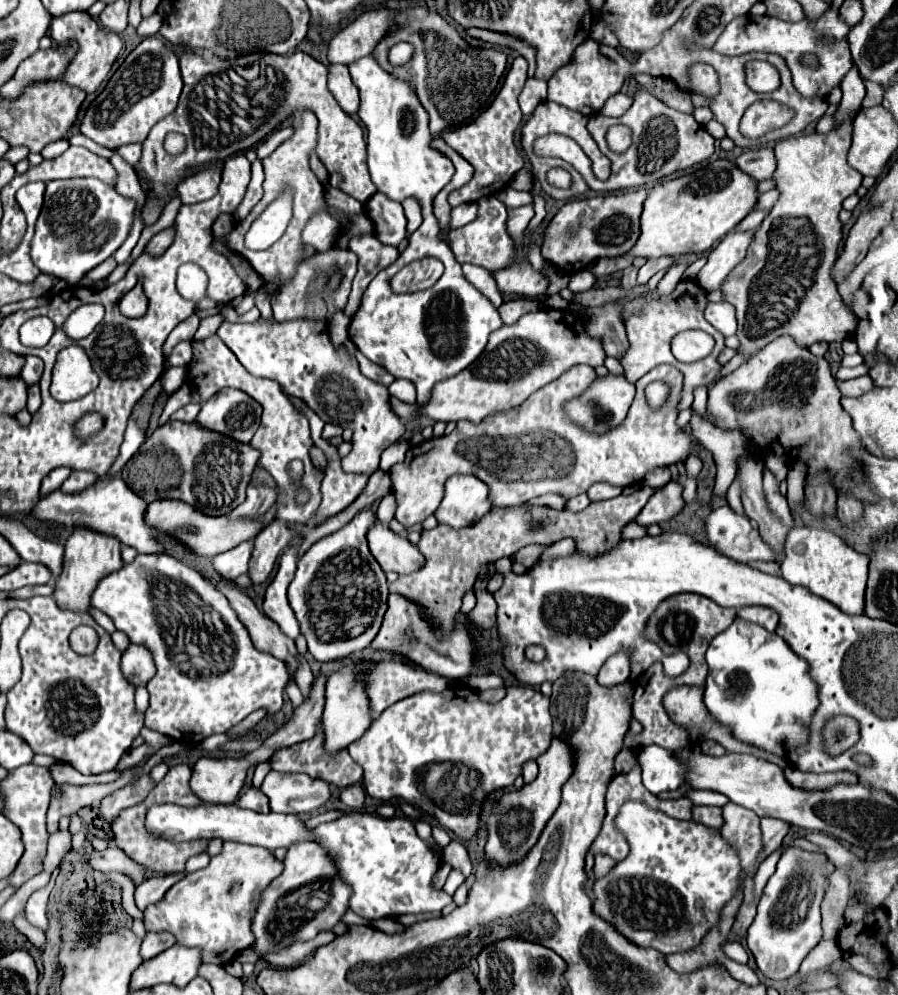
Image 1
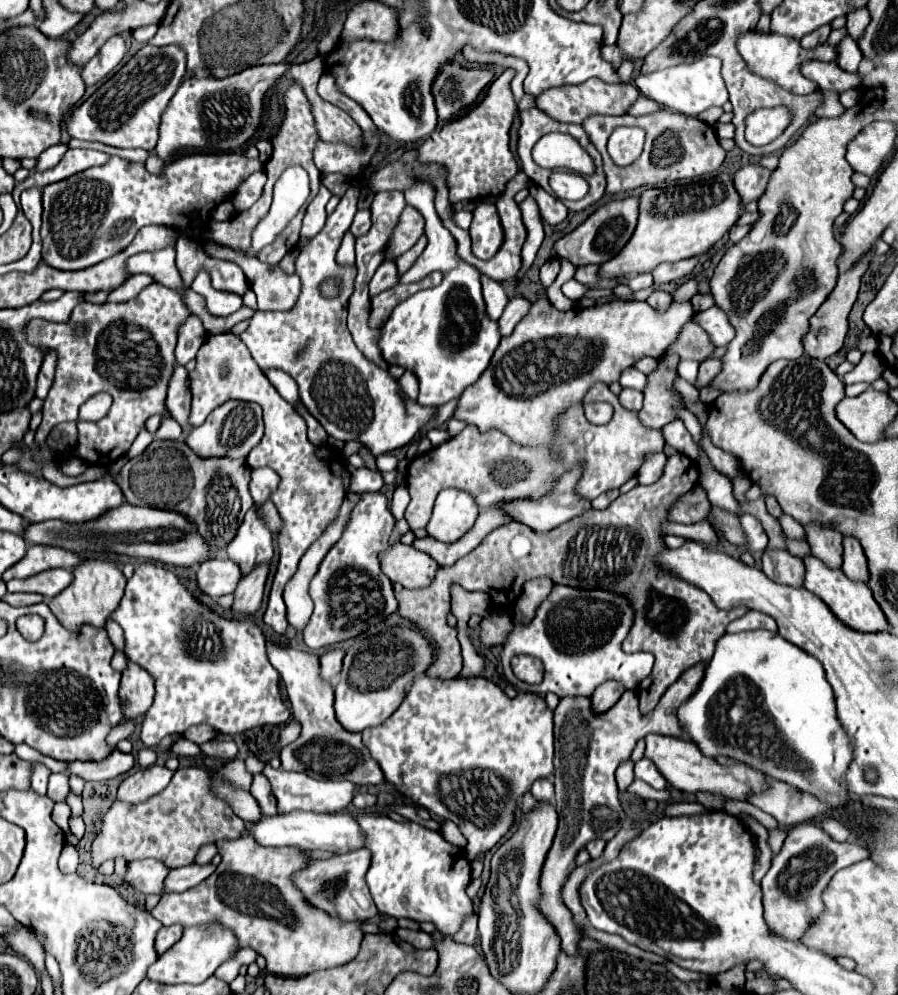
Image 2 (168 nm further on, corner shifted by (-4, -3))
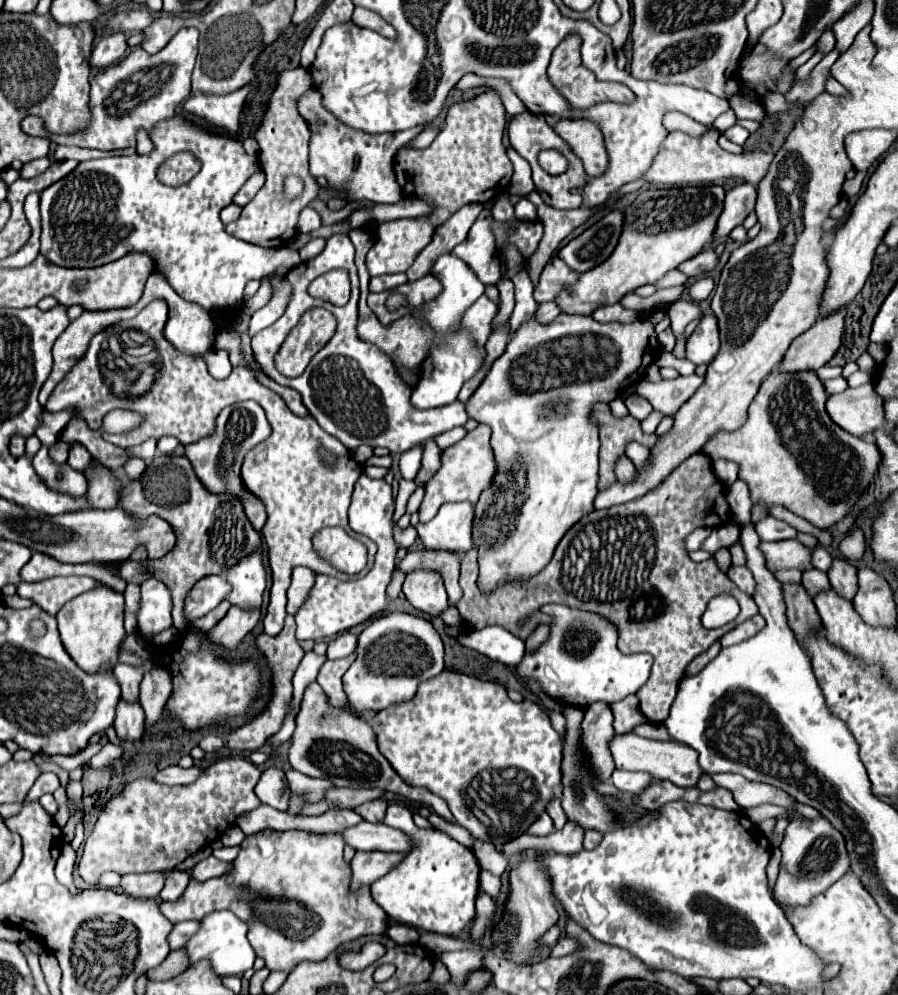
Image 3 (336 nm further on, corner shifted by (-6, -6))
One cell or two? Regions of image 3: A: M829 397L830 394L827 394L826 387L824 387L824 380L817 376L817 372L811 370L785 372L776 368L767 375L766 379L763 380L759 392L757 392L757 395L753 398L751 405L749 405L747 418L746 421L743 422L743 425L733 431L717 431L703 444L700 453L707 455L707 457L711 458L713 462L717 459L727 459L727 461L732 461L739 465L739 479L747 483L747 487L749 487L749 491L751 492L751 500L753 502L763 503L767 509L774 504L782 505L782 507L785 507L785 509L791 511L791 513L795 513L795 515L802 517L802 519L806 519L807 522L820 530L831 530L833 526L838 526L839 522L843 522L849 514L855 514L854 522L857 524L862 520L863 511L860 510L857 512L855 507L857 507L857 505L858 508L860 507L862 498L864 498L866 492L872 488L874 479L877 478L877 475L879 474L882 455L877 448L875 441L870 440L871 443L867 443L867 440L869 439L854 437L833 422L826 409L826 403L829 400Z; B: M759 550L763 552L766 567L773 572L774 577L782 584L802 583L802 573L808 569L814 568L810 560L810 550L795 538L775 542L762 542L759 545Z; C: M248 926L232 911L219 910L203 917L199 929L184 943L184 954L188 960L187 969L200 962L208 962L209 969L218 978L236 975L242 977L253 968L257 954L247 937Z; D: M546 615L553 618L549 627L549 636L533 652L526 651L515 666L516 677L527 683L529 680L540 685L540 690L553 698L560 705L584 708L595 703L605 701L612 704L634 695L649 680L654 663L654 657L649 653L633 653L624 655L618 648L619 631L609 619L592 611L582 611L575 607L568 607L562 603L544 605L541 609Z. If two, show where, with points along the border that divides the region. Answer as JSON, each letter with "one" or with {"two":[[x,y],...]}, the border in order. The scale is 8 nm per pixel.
{"A":"one","B":{"two":[[773,572],[776,569],[786,569],[789,567],[797,568],[802,572]]},"C":"one","D":"one"}

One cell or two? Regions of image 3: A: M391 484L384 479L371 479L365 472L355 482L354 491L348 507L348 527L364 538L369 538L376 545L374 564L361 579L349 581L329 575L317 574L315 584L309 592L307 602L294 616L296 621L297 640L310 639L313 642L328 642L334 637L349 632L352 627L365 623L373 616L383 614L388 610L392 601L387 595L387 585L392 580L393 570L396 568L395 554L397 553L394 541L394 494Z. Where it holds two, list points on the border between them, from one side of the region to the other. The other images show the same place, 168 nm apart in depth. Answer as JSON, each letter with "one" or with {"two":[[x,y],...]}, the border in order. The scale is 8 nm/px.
{"A":"one"}

